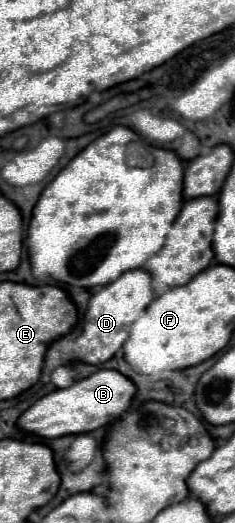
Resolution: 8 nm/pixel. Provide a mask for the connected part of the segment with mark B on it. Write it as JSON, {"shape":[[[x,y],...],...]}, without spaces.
{"shape":[[[101,368],[99,372],[91,374],[89,378],[77,380],[69,388],[55,390],[55,392],[43,396],[29,410],[25,410],[21,414],[17,424],[19,424],[21,430],[39,434],[43,438],[57,438],[57,436],[65,436],[65,434],[93,432],[101,426],[115,422],[131,406],[135,392],[137,392],[137,386],[133,384],[133,380],[129,380],[127,376],[123,376],[117,370]]]}

